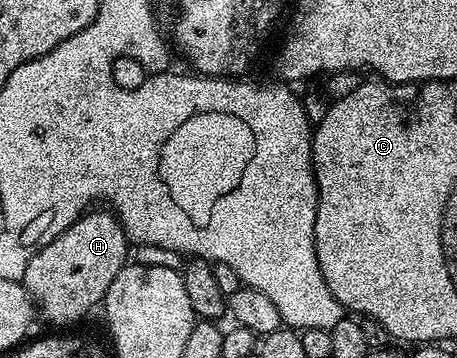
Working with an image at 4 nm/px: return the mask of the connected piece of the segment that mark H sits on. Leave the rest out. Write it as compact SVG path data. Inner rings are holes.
M89 210L68 227L50 246L42 246L30 258L22 277L33 305L52 324L76 324L92 307L103 301L110 282L129 263L130 241L124 226L111 211Z

